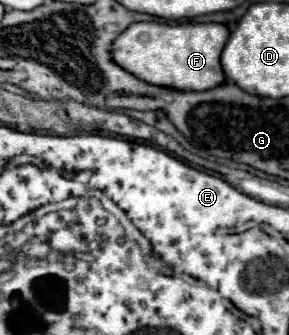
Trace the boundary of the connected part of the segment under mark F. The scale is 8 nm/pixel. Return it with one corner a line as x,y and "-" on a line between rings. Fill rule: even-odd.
141,21
127,27
113,41
113,61
131,75
159,87
179,91
207,91
225,81
219,57
227,43
229,29
221,23
179,23
167,25

